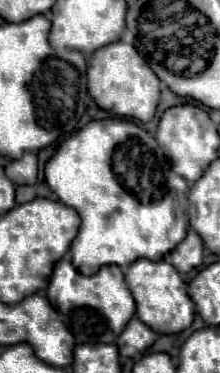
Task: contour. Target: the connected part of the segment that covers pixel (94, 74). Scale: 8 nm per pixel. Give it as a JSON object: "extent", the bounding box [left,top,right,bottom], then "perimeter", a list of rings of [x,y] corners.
{"extent":[87,41,159,123],"perimeter":[[[123,41],[109,43],[91,55],[87,67],[87,87],[95,103],[115,115],[133,117],[143,123],[151,121],[159,103],[159,77],[149,69],[147,61],[135,51],[133,45]]]}

